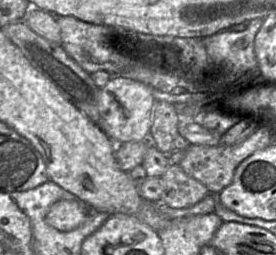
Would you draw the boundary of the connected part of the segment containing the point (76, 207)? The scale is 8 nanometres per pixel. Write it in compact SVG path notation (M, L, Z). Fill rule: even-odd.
M78 199L60 200L50 207L46 222L60 232L70 232L86 222L90 211Z

